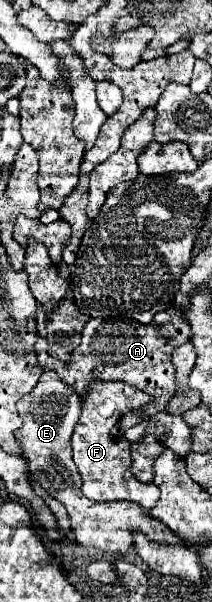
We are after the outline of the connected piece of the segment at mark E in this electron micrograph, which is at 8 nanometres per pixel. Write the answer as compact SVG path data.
M44 371L36 387L18 401L18 415L24 419L22 429L16 433L20 447L26 453L28 469L32 477L40 483L40 487L54 499L58 499L72 521L72 535L80 545L96 547L110 553L126 553L132 547L132 535L144 533L160 543L184 543L182 537L174 535L162 521L152 519L142 513L142 509L128 501L110 501L110 503L94 503L88 501L82 491L80 473L72 461L71 436L74 425L78 423L78 413L82 409L80 397L66 385L54 371Z

